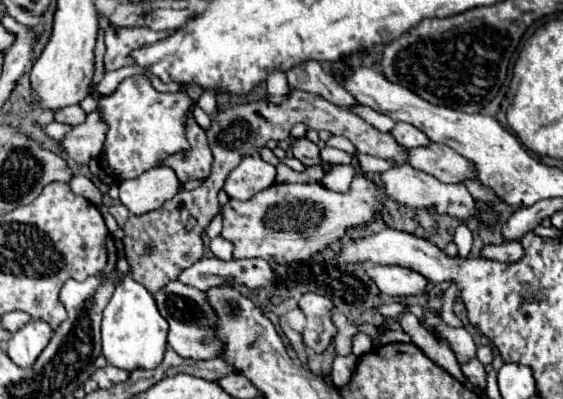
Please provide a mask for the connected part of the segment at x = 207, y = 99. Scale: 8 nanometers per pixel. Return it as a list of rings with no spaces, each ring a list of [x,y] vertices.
[[[207,87],[205,93],[197,101],[193,101],[191,107],[201,107],[207,115],[213,115],[213,111],[217,107],[217,101],[215,99],[217,99],[217,89],[215,87]]]

